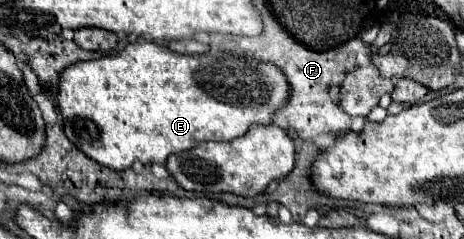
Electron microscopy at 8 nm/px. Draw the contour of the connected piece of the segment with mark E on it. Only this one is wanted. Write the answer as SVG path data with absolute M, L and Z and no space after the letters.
M137 38L133 44L129 44L117 56L105 56L105 58L91 60L91 62L77 62L77 64L65 68L63 74L61 74L61 84L59 84L59 94L57 94L57 102L59 102L61 114L63 114L67 138L77 148L81 148L89 158L93 158L95 162L99 162L103 166L109 166L113 170L127 170L127 168L131 168L131 164L135 160L139 160L143 164L165 164L171 154L179 154L179 152L191 150L191 148L195 148L203 140L207 140L207 142L209 140L213 140L213 142L229 142L233 138L239 138L253 124L271 124L273 116L279 110L285 108L289 98L291 98L291 86L289 86L283 70L279 66L271 64L271 62L257 62L255 58L223 52L223 76L221 76L221 52L217 52L217 54L207 52L207 54L199 54L199 56L185 56L185 54L171 52L167 46L159 46L159 44L155 44L153 40L147 40L147 38Z

